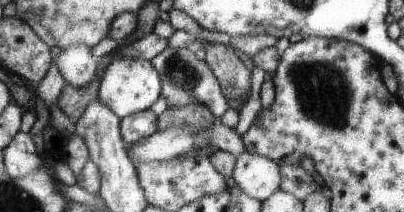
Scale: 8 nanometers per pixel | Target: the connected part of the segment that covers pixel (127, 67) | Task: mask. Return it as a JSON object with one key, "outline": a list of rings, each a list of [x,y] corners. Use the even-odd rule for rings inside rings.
{"outline":[[[122,57],[122,59],[111,61],[105,68],[100,79],[98,97],[105,106],[108,106],[108,109],[112,110],[112,113],[116,114],[116,117],[124,119],[134,113],[150,109],[162,95],[162,89],[163,80],[151,60]]]}

